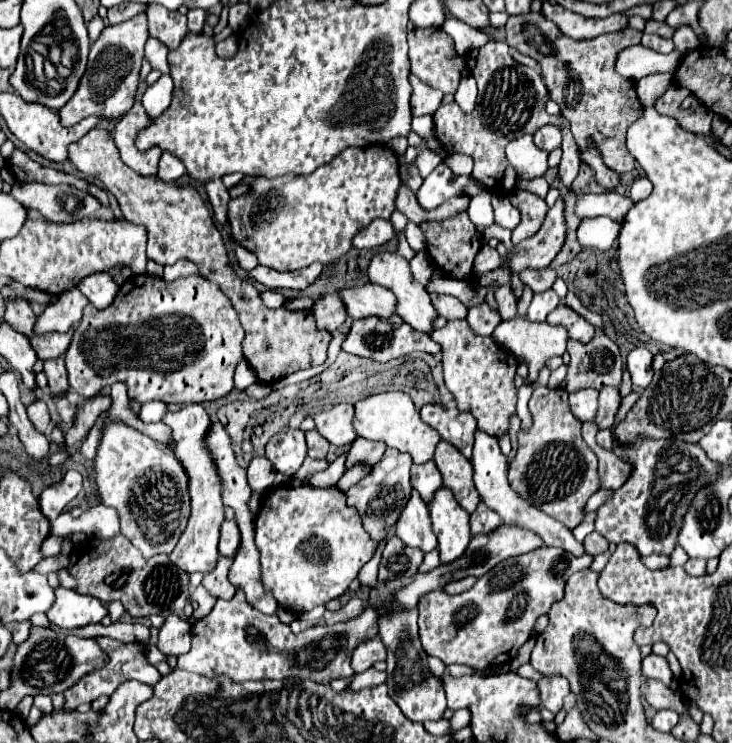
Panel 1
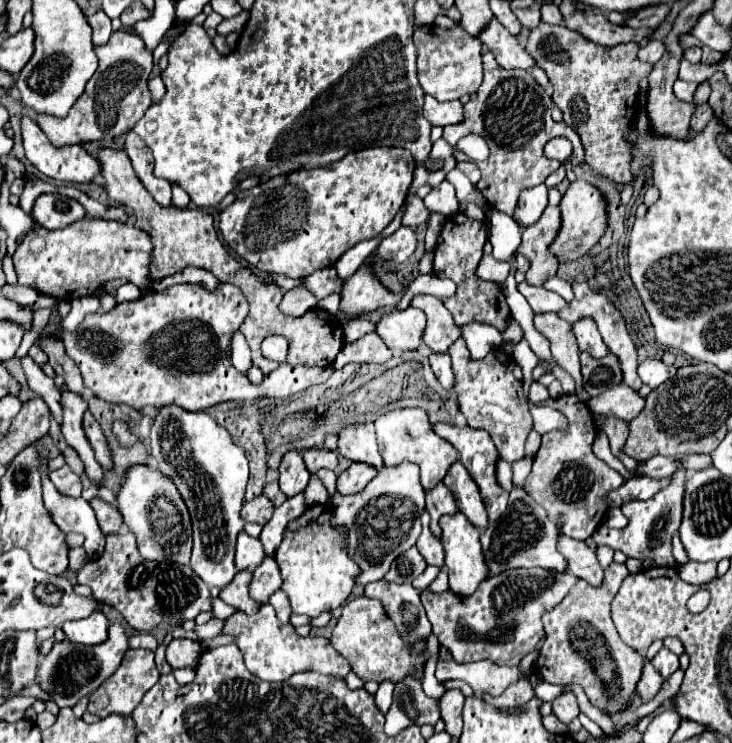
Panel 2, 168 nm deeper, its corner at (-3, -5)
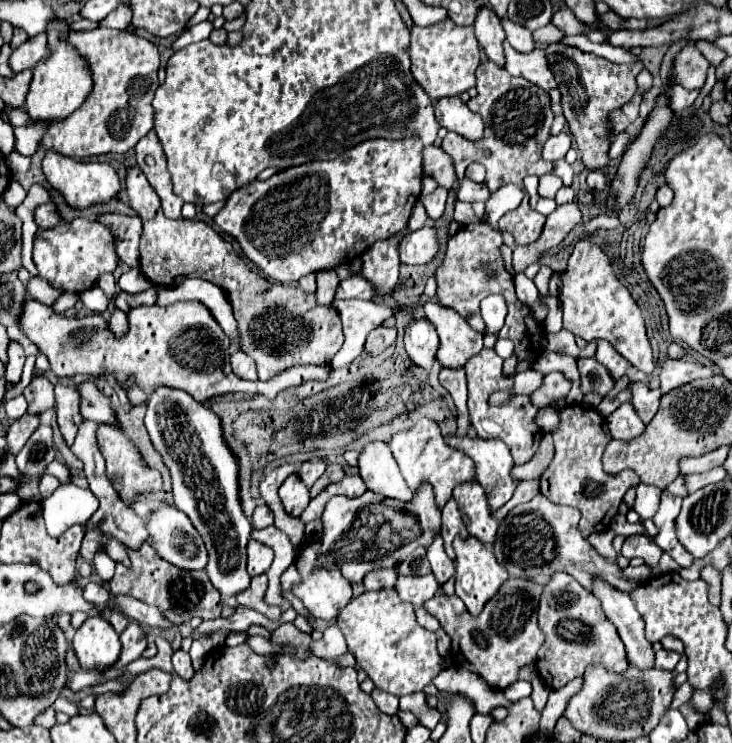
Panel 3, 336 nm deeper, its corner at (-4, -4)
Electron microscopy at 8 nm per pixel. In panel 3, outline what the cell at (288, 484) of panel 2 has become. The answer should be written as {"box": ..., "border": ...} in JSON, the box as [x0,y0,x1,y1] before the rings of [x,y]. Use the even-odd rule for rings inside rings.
{"box":[279,475,311,517],"border":[[[289,475],[285,479],[285,483],[279,489],[279,497],[281,497],[285,511],[293,517],[299,517],[303,513],[303,509],[309,505],[309,499],[311,499],[307,487],[299,481],[297,475]]]}

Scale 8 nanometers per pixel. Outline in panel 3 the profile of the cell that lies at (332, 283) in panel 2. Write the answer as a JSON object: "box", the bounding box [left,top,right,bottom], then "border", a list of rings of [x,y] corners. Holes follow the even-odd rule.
{"box":[337,275,379,301],"border":[[[353,275],[345,281],[341,281],[339,289],[337,289],[337,299],[367,299],[367,301],[373,301],[379,293],[375,291],[375,287],[363,279],[361,275]]]}

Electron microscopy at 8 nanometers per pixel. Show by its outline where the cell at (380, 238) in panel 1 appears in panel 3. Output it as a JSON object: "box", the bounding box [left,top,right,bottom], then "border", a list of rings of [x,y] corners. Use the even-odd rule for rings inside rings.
{"box":[399,223,439,265],"border":[[[429,223],[423,229],[405,235],[399,251],[405,265],[425,265],[433,261],[433,257],[439,253],[439,239],[435,227]]]}

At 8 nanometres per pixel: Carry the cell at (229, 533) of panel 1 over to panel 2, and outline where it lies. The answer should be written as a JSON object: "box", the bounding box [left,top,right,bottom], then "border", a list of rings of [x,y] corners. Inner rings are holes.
{"box":[234,530,264,570],"border":[[[244,530],[238,534],[236,540],[236,554],[234,554],[234,564],[238,570],[254,570],[258,562],[264,558],[264,548],[258,538],[248,536]]]}

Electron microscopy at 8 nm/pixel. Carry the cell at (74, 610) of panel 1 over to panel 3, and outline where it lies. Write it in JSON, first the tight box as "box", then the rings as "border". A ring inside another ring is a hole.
{"box":[73,617,121,673],"border":[[[89,617],[73,637],[75,655],[85,671],[105,673],[121,653],[121,641],[105,617]]]}

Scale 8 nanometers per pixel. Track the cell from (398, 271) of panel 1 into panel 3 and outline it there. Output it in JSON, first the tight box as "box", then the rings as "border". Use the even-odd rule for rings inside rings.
{"box":[423,301,483,369],"border":[[[427,301],[423,303],[423,311],[427,319],[435,325],[441,347],[437,353],[437,361],[447,369],[461,369],[465,361],[475,357],[483,349],[483,335],[451,307],[443,307],[439,303]]]}

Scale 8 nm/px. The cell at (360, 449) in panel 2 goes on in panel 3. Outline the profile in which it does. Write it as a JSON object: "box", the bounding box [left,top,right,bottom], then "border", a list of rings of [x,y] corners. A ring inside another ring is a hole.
{"box":[359,441,413,501],"border":[[[373,441],[359,455],[359,473],[369,491],[383,497],[411,501],[413,493],[403,481],[403,475],[393,459],[393,453],[387,443]]]}

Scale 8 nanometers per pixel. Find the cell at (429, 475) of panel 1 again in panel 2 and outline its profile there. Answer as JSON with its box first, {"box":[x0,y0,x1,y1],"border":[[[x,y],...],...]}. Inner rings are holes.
{"box":[426,482,458,538],"border":[[[440,482],[438,486],[434,486],[434,490],[426,490],[426,510],[428,510],[430,516],[432,516],[430,528],[432,528],[432,532],[440,538],[438,518],[440,518],[442,514],[454,514],[454,512],[458,510],[452,492],[450,492],[442,482]]]}

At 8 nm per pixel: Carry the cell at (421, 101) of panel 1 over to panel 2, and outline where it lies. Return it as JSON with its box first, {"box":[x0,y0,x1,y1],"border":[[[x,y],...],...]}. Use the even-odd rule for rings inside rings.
{"box":[424,96,462,126],"border":[[[424,96],[424,116],[432,126],[448,126],[458,124],[462,120],[462,102],[438,102],[432,96]]]}

